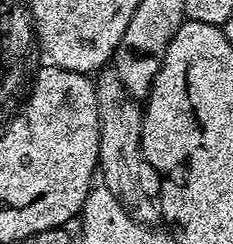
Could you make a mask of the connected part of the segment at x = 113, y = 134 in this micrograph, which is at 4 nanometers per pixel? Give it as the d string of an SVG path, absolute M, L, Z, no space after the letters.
M101 70L95 76L95 94L99 106L99 176L111 194L129 212L131 218L141 224L156 225L161 220L161 210L156 199L147 193L154 191L154 173L151 171L144 154L141 152L141 127L143 108L138 101L127 94L119 74L112 70Z

